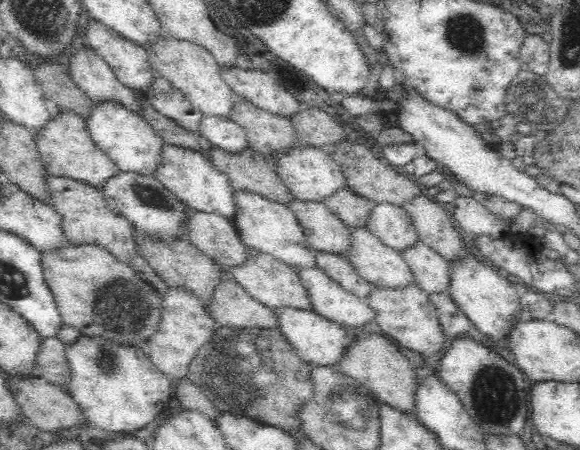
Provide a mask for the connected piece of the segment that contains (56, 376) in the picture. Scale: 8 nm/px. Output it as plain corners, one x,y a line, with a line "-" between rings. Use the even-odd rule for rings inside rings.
44,337
36,353
31,373
48,379
52,384
64,387
69,377
69,366
65,362
64,347
64,343
58,337

